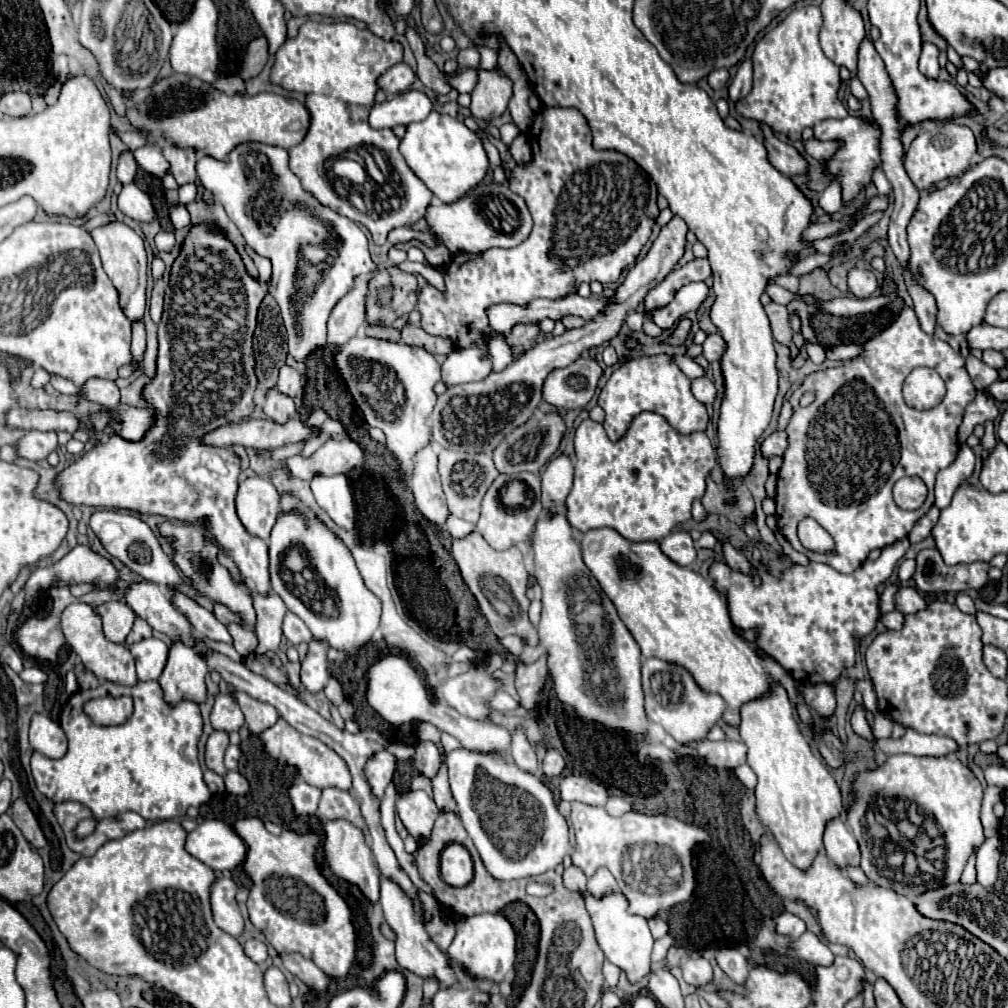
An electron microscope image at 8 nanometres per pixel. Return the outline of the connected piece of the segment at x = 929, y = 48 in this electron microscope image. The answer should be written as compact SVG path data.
M922 43L922 57L920 57L920 71L926 77L938 77L940 65L938 65L938 47L934 43Z

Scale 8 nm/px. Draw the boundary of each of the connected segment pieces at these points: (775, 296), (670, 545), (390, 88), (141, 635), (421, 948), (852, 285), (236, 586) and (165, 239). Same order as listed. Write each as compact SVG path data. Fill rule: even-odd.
M770 285L770 287L766 289L766 293L770 295L770 299L772 299L774 303L780 303L780 305L788 305L790 301L798 299L796 293L790 293L788 289L784 289L784 287L780 287L780 285Z
M678 531L678 533L668 535L666 539L660 541L660 547L678 565L688 567L696 561L696 547L694 547L690 533L686 533L686 531Z
M398 63L394 67L390 67L380 79L378 79L378 87L384 93L402 93L406 91L412 81L416 79L416 75L412 73L412 69L406 63Z
M136 617L134 627L132 627L130 637L126 639L126 643L130 645L130 643L136 643L136 641L142 641L142 639L148 639L148 637L152 637L152 629L150 629L150 625L148 625L144 619L138 619L138 617Z
M380 875L380 903L382 903L386 923L396 933L396 959L398 959L398 965L412 971L412 973L416 973L422 979L436 977L442 987L462 987L462 981L458 979L458 973L450 971L450 963L446 963L446 955L430 941L422 921L416 917L412 899L400 889L398 883L394 883L392 879L388 879L384 875Z
M850 269L848 271L848 289L856 297L870 297L878 287L878 281L870 269Z
M170 521L158 523L158 531L162 537L172 539L172 547L174 547L174 555L172 561L174 565L180 569L184 581L188 587L192 587L196 591L196 595L200 597L208 597L210 603L222 603L224 607L228 607L232 613L236 613L240 617L240 625L246 629L256 627L256 611L252 605L252 589L246 583L236 583L230 575L230 571L218 563L218 545L210 541L210 531L206 531L202 525L194 525L194 523L184 523L184 525L174 525Z
M160 231L154 241L156 241L156 251L158 251L158 253L168 253L168 251L172 251L172 247L176 245L174 233L168 233L168 231Z

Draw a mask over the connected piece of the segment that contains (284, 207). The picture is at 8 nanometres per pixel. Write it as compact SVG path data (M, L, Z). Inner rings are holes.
M244 143L238 145L226 161L216 161L210 157L200 157L198 165L198 179L202 185L214 193L216 201L224 207L228 217L236 223L240 229L244 241L262 257L270 259L272 263L272 281L268 293L276 299L284 327L288 333L288 355L292 355L296 361L306 363L310 355L316 355L318 351L326 349L326 321L330 317L330 311L334 305L352 291L354 279L360 275L370 275L377 270L377 266L372 263L370 253L368 253L368 239L364 231L350 219L338 215L336 211L324 207L310 195L308 191L302 189L300 179L290 171L288 167L288 155L286 149L282 147L270 147L262 143ZM248 155L264 155L270 163L270 171L274 175L274 181L262 185L256 179L246 177L244 173L244 161ZM260 189L266 189L264 195L260 195ZM280 195L282 201L272 201L272 197ZM260 209L274 209L274 217L262 217ZM328 237L336 239L336 259L334 263L324 271L322 283L316 285L316 291L306 297L304 301L298 301L292 305L292 297L296 293L296 265L298 265L298 253L306 245L320 245L326 243Z

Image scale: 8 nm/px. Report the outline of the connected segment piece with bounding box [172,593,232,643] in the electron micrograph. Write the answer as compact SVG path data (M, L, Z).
M172 593L172 601L174 605L190 619L194 631L200 637L206 637L210 641L222 641L222 643L232 643L232 637L228 633L228 629L204 607L200 607L194 599L182 595L182 593Z

